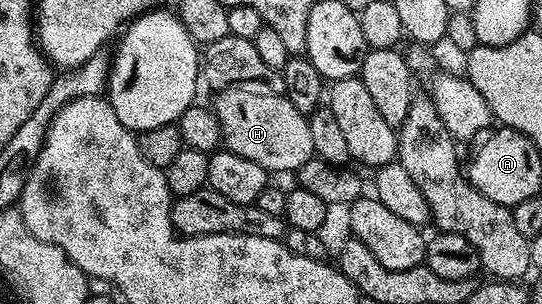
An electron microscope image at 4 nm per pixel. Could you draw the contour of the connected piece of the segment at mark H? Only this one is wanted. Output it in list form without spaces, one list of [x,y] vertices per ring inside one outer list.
[[[248,86],[228,88],[225,92],[215,93],[214,111],[220,129],[224,132],[223,147],[234,154],[242,154],[242,158],[250,158],[250,162],[258,162],[270,174],[276,172],[296,172],[308,159],[313,159],[314,142],[310,138],[308,116],[297,110],[282,94],[269,94],[264,90],[253,90]]]

